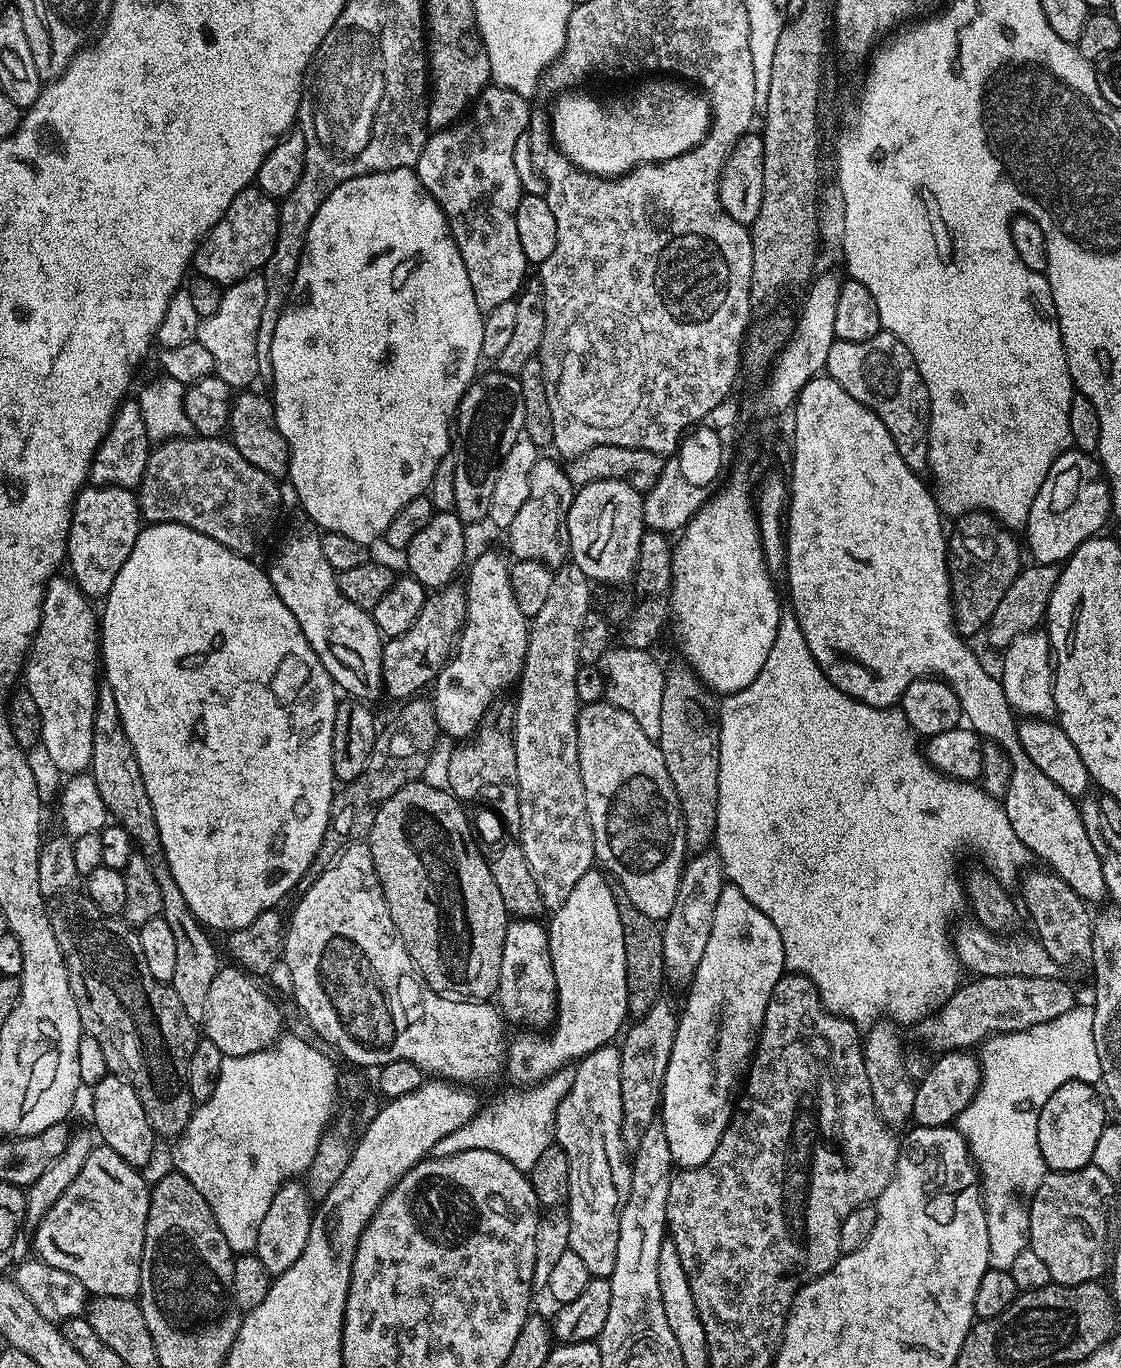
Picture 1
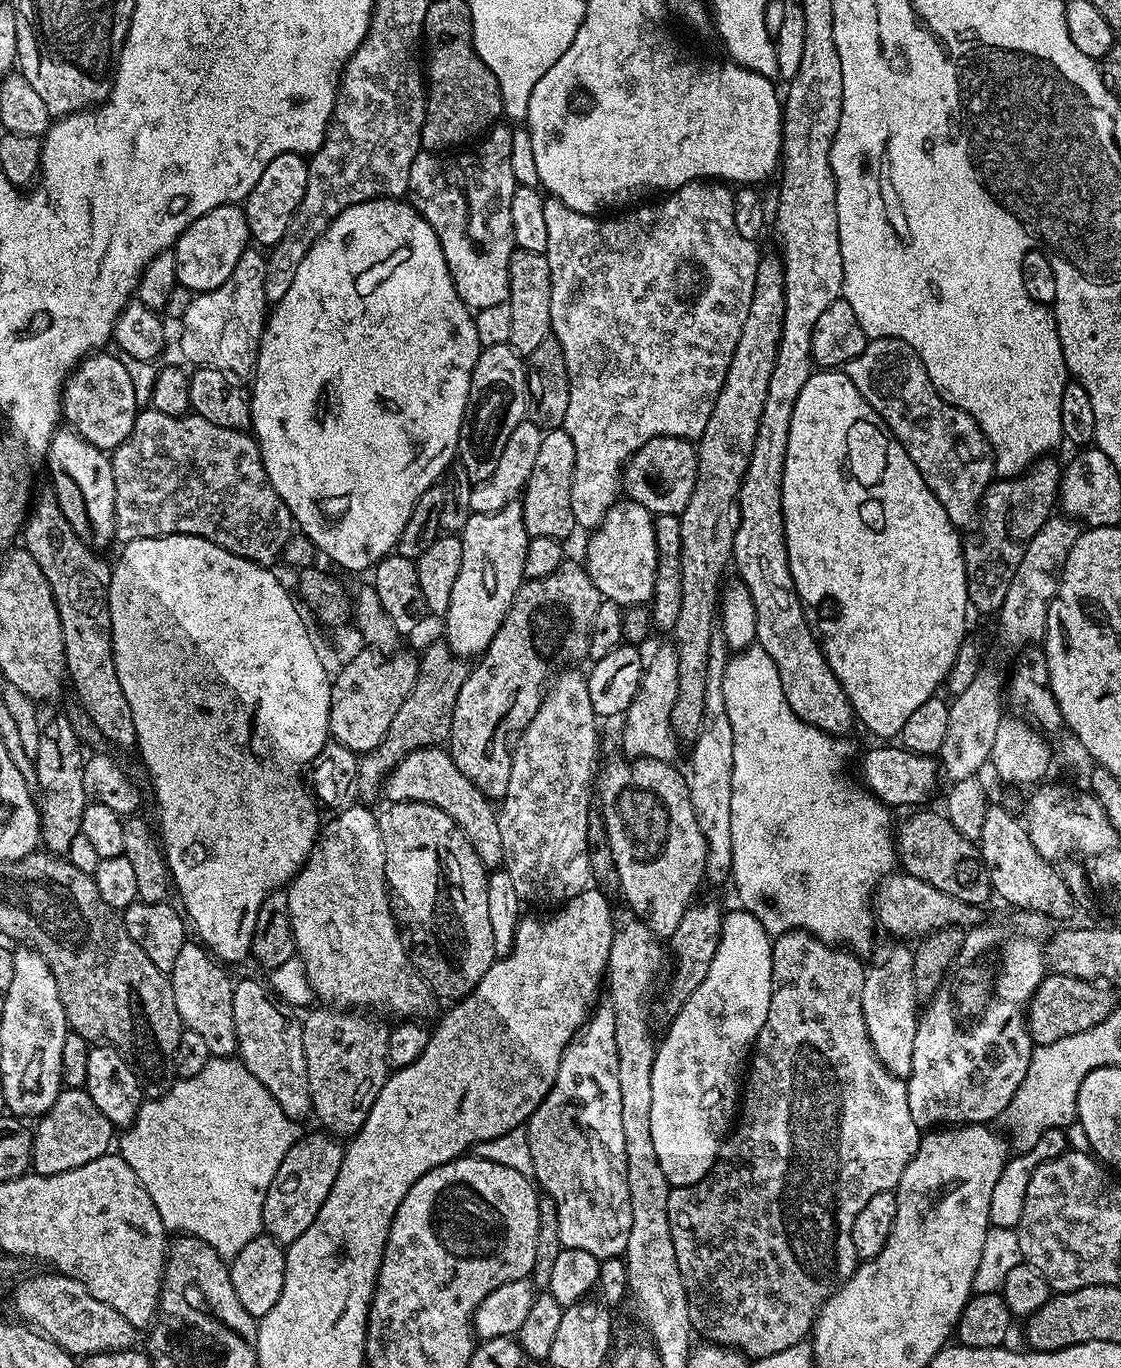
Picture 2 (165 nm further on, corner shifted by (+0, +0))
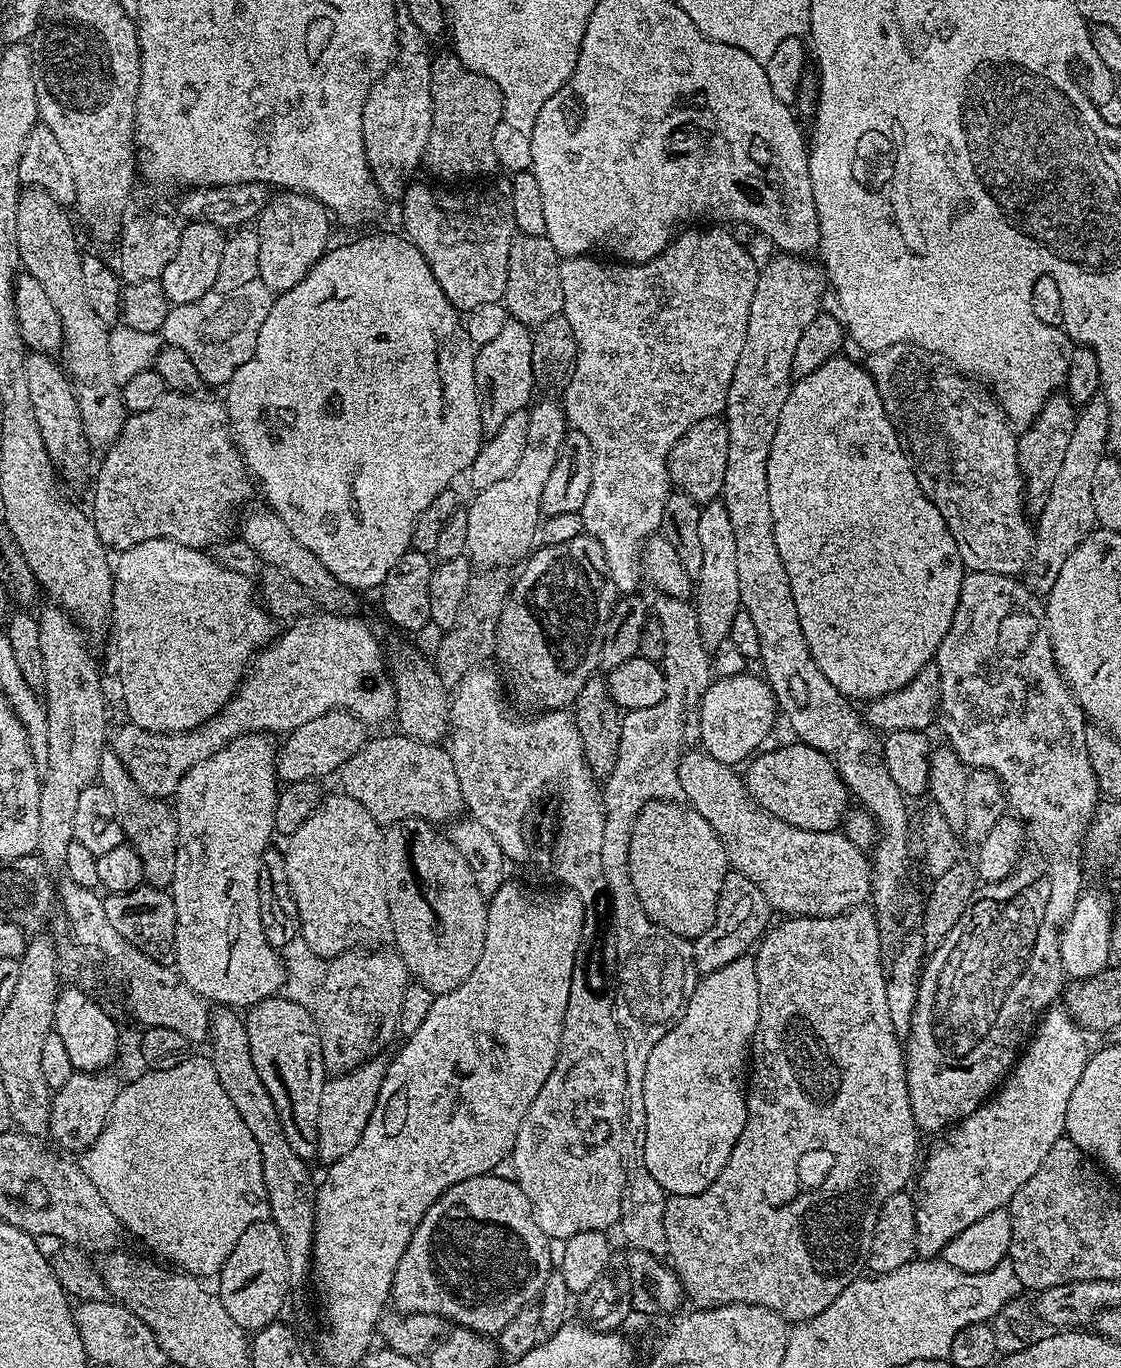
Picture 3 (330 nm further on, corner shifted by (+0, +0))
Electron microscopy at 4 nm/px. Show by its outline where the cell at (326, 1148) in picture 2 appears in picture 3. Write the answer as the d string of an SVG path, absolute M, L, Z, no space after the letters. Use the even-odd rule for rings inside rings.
M377 1058L365 1059L351 1072L333 1075L325 1079L322 1098L318 1102L318 1150L317 1157L325 1165L340 1160L354 1146L358 1146L358 1138L362 1138L362 1130L366 1130L366 1122L370 1122L370 1114L374 1110L374 1102L378 1102L378 1090L384 1081L385 1061Z

